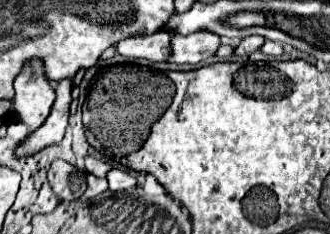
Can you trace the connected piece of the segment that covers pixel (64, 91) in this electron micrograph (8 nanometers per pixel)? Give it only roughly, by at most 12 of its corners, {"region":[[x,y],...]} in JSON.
{"region":[[73,81],[57,85],[47,121],[33,131],[19,155],[59,143],[65,135]]}

